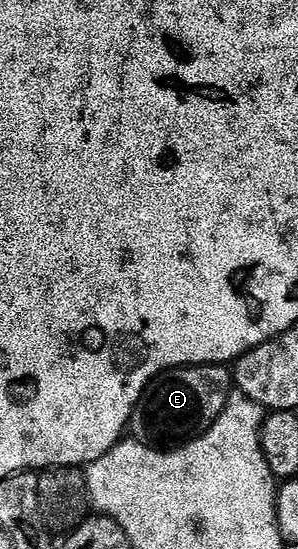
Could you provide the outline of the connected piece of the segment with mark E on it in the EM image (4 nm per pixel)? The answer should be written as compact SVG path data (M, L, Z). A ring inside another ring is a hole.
M191 364L188 368L173 368L169 372L160 372L145 387L139 402L134 406L128 431L132 439L139 444L146 444L148 448L172 450L180 448L182 444L190 444L217 421L219 414L223 414L234 388L232 371L219 364Z

